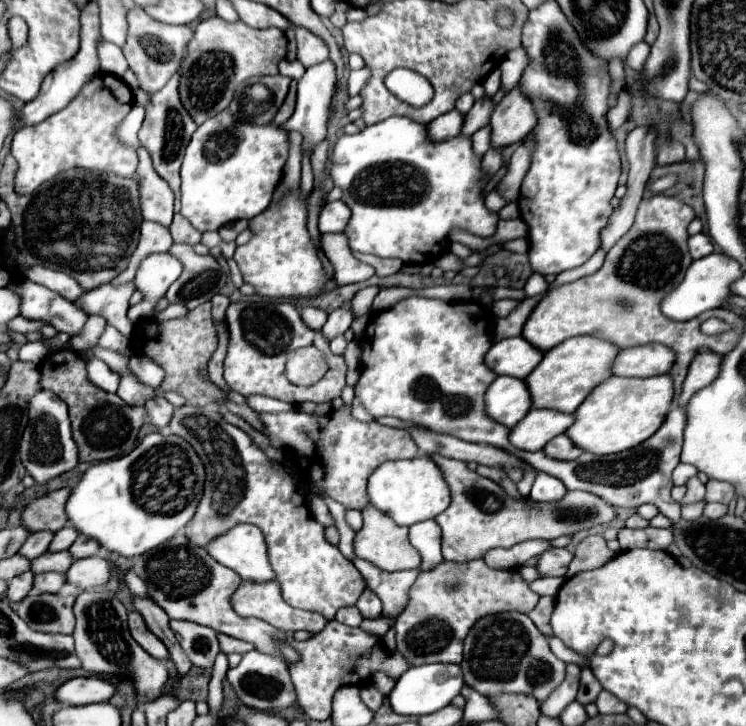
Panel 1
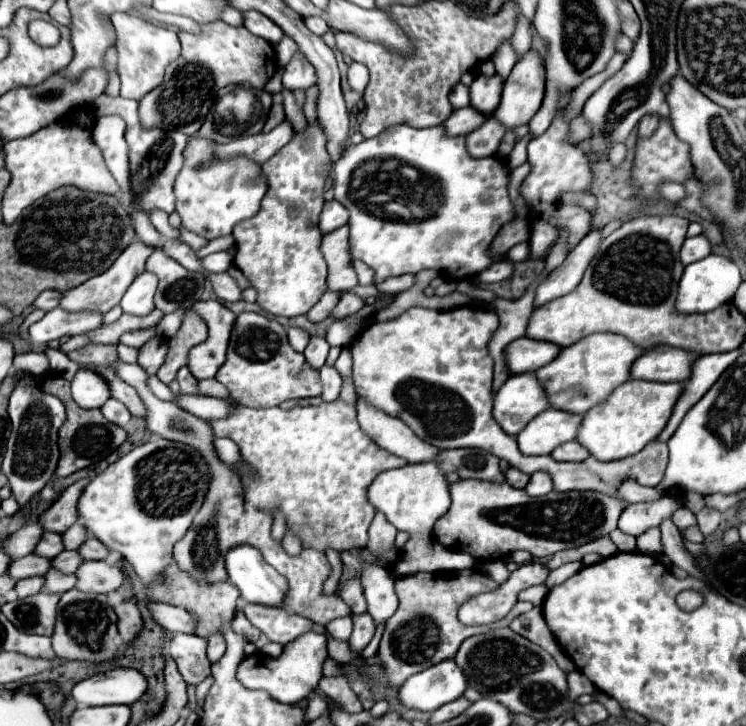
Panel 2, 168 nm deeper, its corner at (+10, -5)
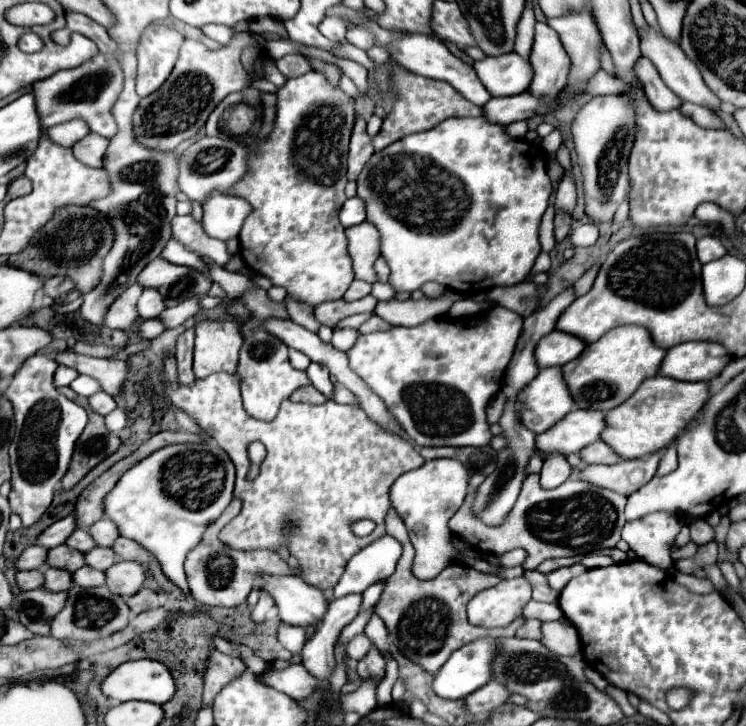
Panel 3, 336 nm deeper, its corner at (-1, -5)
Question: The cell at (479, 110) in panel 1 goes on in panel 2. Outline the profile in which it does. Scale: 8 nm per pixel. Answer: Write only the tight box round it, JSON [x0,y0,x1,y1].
[471,75,503,117]

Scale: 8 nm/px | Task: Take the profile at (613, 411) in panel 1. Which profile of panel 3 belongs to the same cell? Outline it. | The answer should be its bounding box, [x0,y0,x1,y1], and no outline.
[602,375,708,459]

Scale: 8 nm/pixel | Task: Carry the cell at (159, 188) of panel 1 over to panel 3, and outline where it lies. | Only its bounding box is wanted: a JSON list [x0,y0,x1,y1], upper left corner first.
[172,215,234,265]

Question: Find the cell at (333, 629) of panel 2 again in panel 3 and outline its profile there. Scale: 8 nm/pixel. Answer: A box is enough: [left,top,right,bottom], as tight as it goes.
[348,635,372,661]

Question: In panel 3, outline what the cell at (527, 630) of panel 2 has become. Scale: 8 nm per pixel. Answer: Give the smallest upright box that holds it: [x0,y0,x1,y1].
[516,619,540,639]

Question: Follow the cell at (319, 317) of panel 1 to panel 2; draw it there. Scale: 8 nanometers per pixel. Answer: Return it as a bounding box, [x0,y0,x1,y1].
[287,327,309,353]

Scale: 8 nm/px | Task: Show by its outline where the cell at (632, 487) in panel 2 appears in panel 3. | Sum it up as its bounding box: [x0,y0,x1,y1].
[572,453,660,497]

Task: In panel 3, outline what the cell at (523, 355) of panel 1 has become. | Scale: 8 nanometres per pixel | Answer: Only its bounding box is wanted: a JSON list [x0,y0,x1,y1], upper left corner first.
[536,331,588,367]

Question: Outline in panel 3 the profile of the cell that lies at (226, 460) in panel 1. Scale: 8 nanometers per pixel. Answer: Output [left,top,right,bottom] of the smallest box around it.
[184,499,298,607]

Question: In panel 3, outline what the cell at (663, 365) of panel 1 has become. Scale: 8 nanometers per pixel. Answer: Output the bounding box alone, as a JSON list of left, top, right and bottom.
[660,341,730,381]

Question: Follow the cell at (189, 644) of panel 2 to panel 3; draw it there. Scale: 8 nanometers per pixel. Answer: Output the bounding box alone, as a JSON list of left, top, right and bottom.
[202,651,246,707]

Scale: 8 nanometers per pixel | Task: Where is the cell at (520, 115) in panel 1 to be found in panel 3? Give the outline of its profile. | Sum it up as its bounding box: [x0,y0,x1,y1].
[530,23,570,97]

